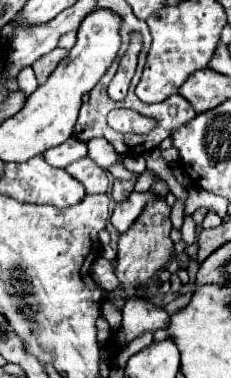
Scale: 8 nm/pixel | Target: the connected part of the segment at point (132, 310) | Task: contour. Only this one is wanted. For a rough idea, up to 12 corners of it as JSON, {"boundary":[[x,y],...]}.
{"boundary":[[138,298],[122,310],[114,332],[126,346],[144,332],[166,328],[168,314]]}

